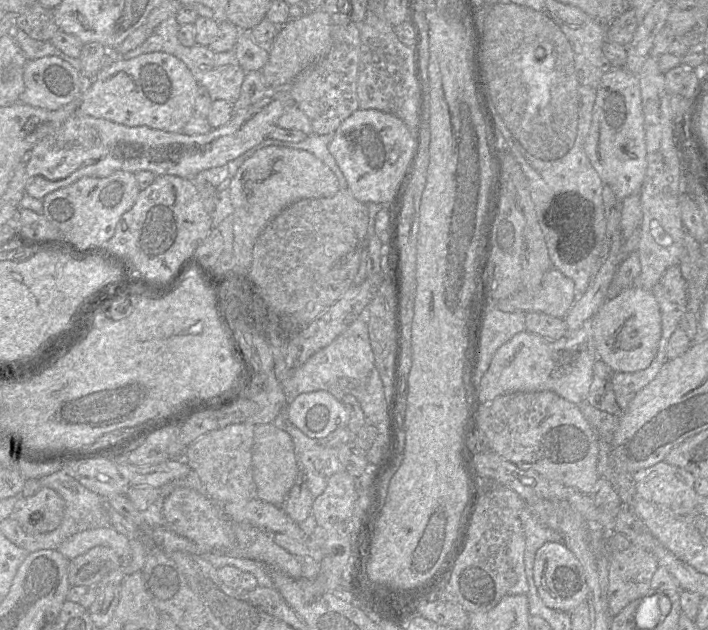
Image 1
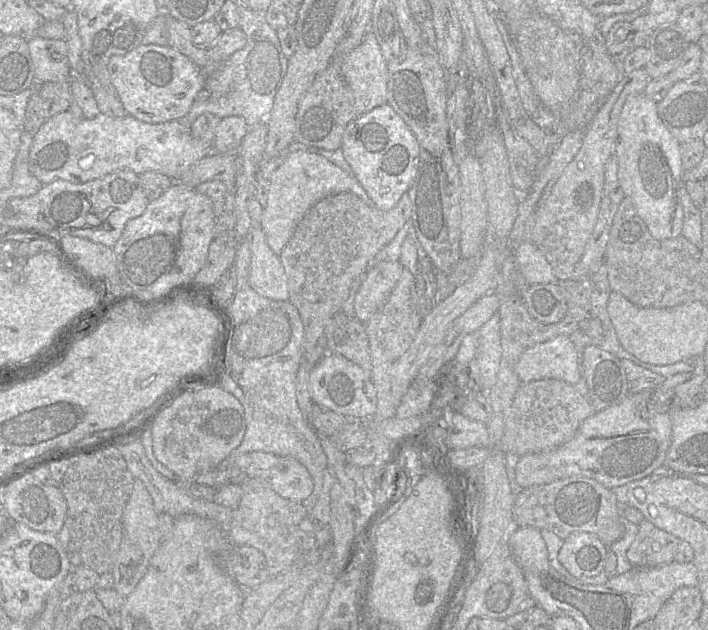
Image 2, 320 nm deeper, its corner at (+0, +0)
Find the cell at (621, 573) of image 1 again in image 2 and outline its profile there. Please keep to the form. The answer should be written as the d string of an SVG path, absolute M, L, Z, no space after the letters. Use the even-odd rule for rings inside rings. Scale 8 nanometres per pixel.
M643 519L626 556L633 567L652 568L674 561L680 540Z

